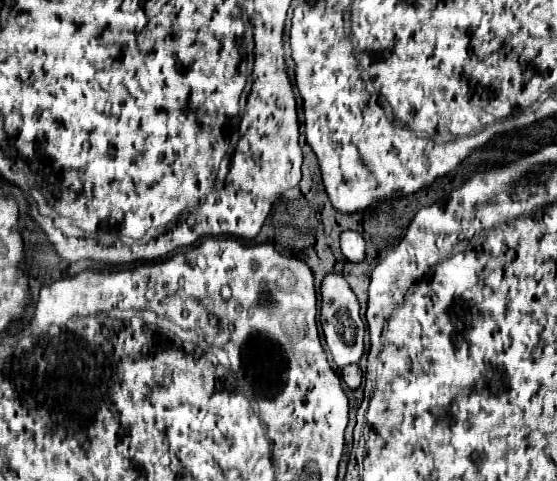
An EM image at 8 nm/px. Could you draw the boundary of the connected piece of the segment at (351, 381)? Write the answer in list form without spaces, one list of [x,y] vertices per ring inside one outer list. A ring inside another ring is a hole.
[[[347,365],[347,367],[341,369],[341,379],[347,383],[349,389],[357,389],[361,385],[363,373],[361,373],[359,365]]]

